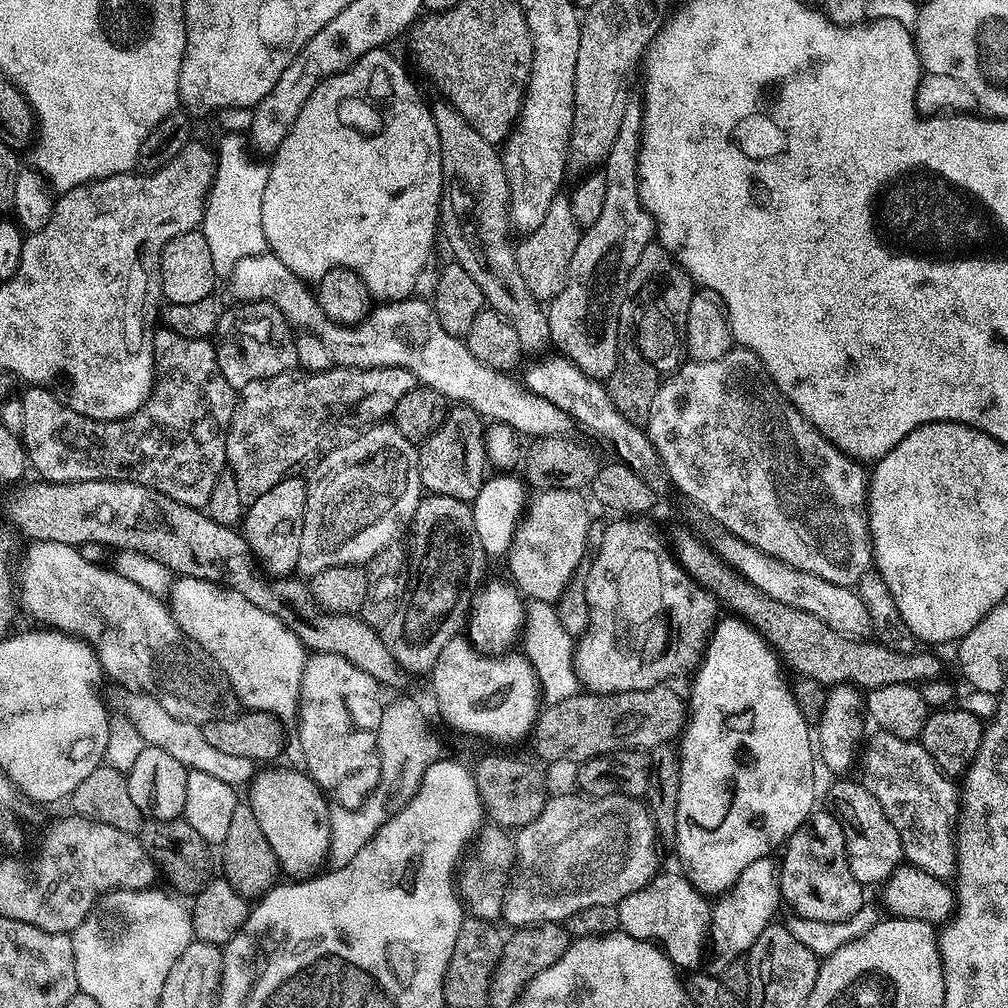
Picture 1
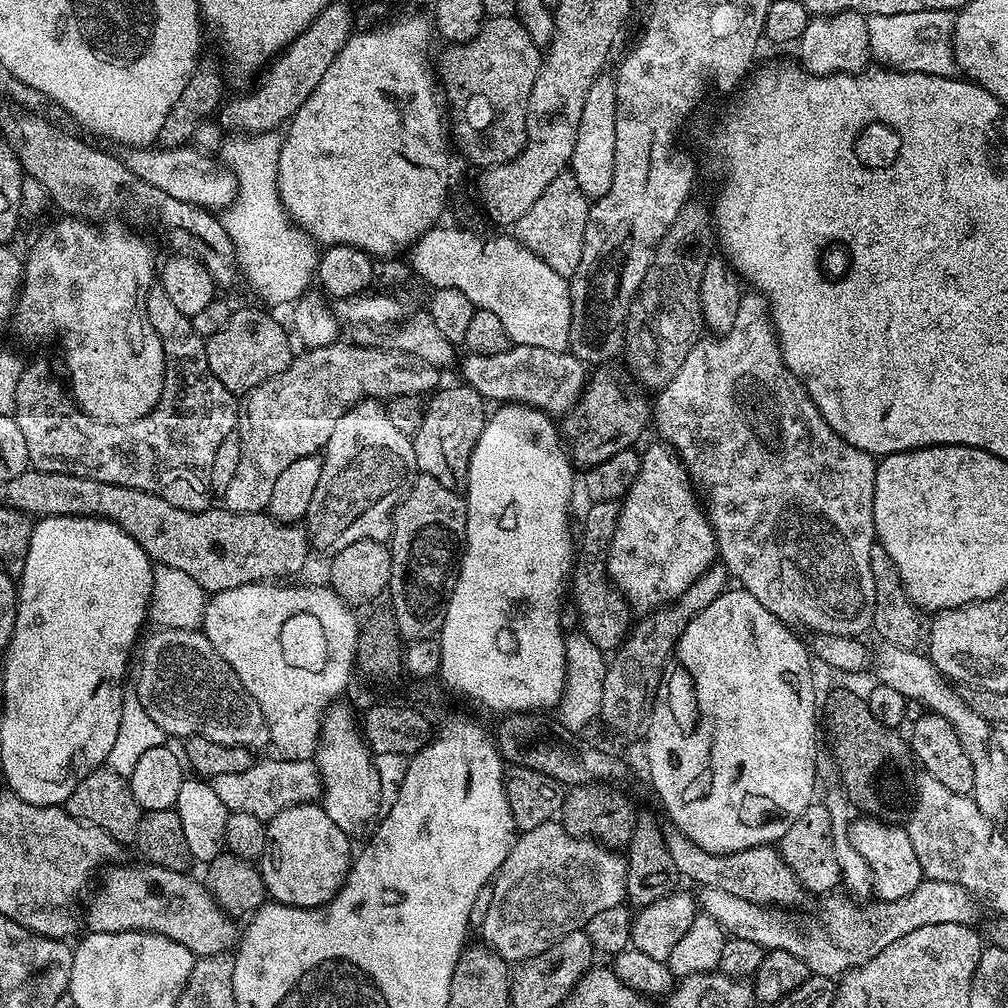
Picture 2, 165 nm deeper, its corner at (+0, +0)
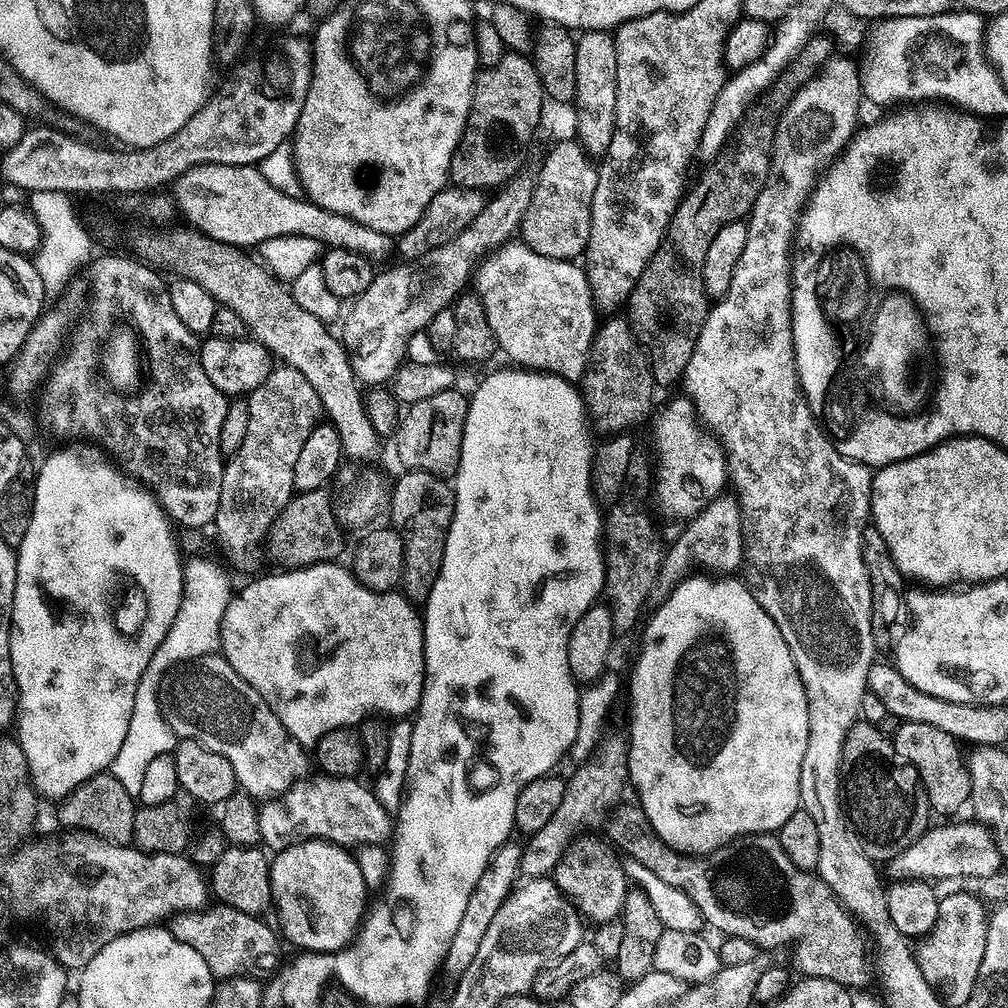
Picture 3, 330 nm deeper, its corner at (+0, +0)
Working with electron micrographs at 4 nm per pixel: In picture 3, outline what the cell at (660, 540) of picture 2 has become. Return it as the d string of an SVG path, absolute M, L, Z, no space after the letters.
M679 395L666 401L664 405L661 403L654 416L654 496L655 499L660 499L661 506L670 515L677 516L680 522L687 522L699 515L712 500L725 491L729 475L720 441L700 423L696 407L687 395Z

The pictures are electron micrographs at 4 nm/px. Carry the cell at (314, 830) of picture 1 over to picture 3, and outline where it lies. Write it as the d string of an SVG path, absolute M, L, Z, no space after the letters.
M317 838L297 840L289 848L275 853L271 857L270 867L272 903L274 913L276 912L277 918L280 919L279 931L282 936L284 931L285 938L300 947L297 949L312 952L339 951L352 943L366 915L370 890L364 885L362 870L358 870L355 855L345 845Z

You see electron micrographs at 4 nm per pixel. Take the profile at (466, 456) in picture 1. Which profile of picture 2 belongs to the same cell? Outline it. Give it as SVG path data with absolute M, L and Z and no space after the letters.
M465 382L457 383L453 388L441 387L427 397L422 426L411 437L417 469L453 490L467 481L468 463L486 419L485 399Z

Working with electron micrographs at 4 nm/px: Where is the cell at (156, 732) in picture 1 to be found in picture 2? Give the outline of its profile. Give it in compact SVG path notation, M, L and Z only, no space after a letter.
M264 760L254 762L242 774L222 774L211 781L211 786L222 798L229 813L245 812L265 822L282 810L299 804L314 804L322 796L320 769L312 760Z

